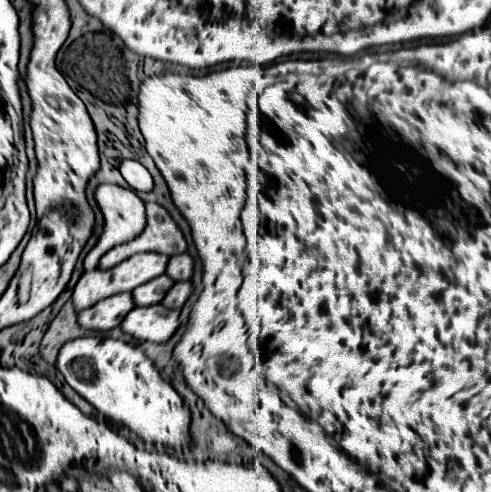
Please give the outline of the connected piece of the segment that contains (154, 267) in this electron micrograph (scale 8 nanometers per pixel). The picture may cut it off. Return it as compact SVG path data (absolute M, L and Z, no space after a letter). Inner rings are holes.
M137 253L137 255L129 257L129 259L125 259L123 263L119 263L117 267L113 267L113 269L85 271L81 275L81 279L77 281L75 289L73 289L71 301L75 305L75 311L83 311L87 307L93 307L95 303L99 303L105 297L111 297L111 295L117 295L117 293L123 293L123 291L133 291L135 287L163 275L165 269L167 269L167 263L169 263L167 255L161 255L161 253Z

